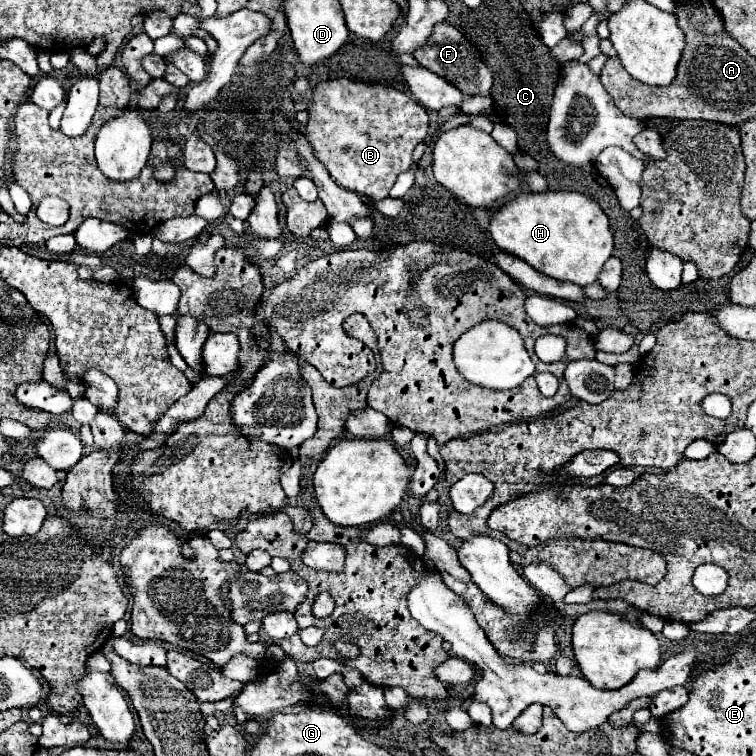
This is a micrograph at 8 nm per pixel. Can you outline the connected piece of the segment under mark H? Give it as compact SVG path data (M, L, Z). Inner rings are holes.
M576 191L524 193L518 199L504 205L492 217L490 235L504 253L510 253L526 261L530 267L552 279L570 281L580 287L598 281L608 291L616 291L620 285L622 263L618 257L610 257L614 241L608 227L608 217L596 201L592 201L582 193Z

